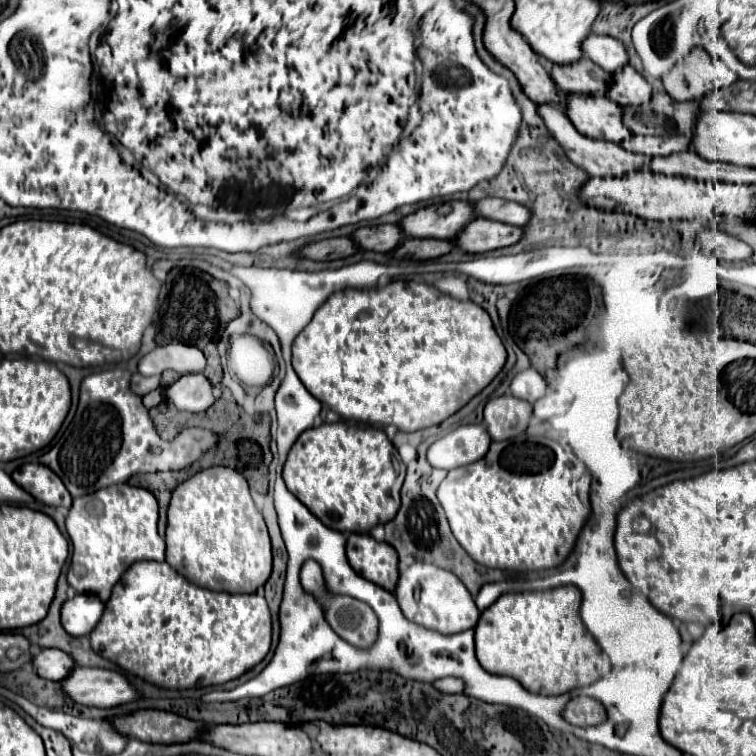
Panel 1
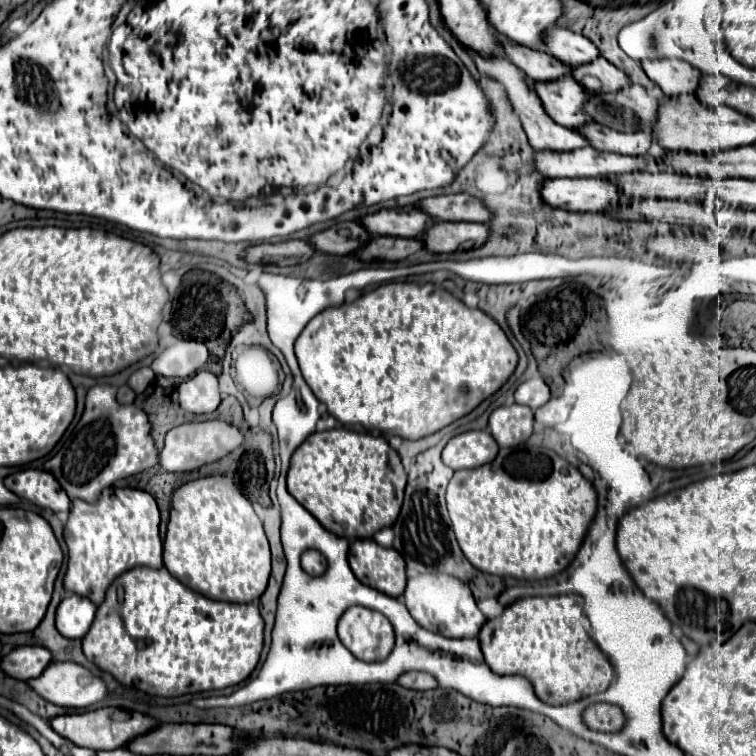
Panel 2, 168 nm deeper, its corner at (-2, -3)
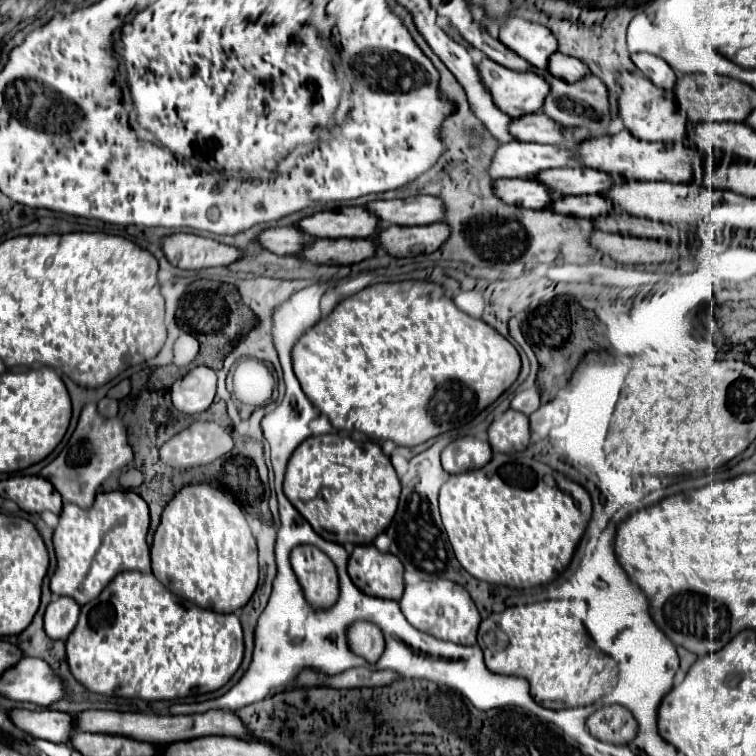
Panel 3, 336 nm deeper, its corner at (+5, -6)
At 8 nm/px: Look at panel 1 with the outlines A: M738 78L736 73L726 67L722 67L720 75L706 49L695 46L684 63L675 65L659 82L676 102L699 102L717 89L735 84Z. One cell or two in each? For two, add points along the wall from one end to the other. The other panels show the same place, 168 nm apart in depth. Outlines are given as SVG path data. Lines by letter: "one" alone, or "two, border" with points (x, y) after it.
A: one

